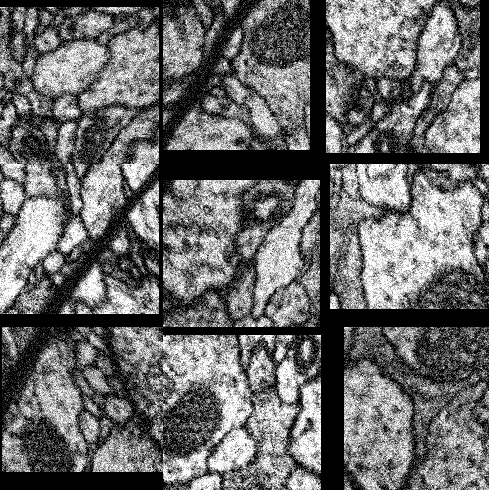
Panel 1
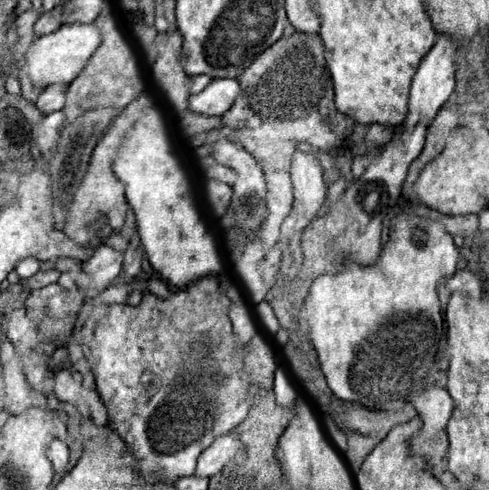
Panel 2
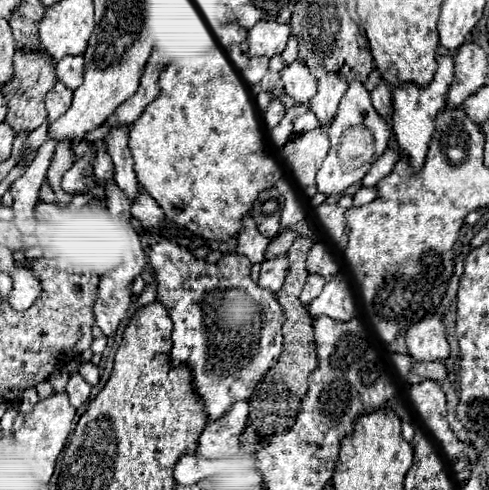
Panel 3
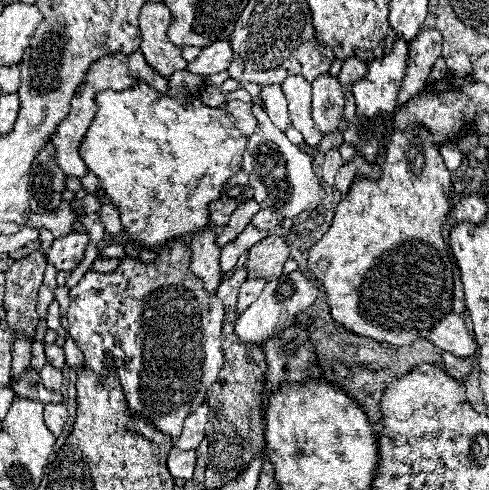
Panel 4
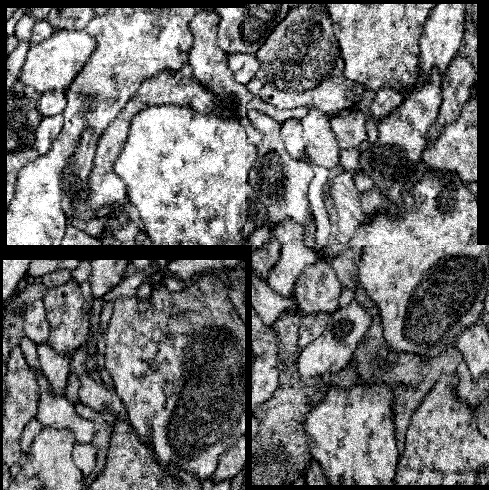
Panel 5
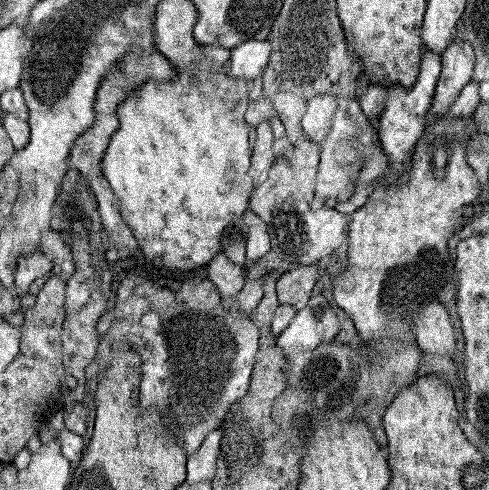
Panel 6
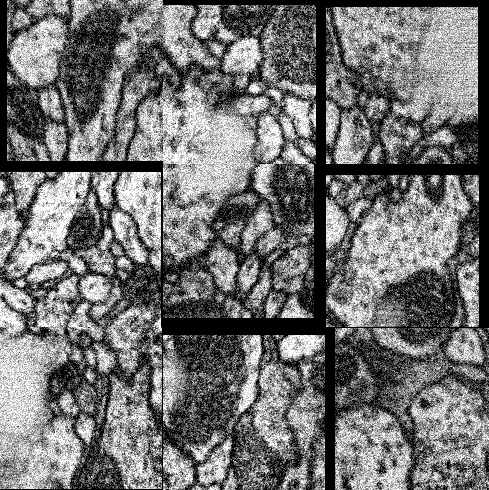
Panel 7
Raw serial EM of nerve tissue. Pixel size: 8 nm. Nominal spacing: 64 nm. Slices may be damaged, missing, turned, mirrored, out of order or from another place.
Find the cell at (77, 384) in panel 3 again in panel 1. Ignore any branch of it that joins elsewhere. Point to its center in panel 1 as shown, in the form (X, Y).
(89, 425)

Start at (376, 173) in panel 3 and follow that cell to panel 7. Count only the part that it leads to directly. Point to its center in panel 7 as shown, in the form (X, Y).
(376, 157)

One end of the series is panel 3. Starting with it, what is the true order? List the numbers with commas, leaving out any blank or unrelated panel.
3, 6, 7, 4, 5, 2, 1

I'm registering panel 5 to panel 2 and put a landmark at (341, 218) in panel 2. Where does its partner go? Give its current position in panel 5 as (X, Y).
(359, 178)

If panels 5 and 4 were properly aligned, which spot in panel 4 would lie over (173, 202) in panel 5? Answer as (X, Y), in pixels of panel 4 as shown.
(144, 178)

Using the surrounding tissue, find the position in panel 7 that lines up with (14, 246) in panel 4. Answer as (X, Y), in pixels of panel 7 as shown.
(48, 277)

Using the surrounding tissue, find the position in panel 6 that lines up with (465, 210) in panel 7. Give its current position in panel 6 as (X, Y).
(469, 198)

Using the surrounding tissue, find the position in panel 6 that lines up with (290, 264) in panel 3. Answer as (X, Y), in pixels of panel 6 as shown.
(262, 294)

